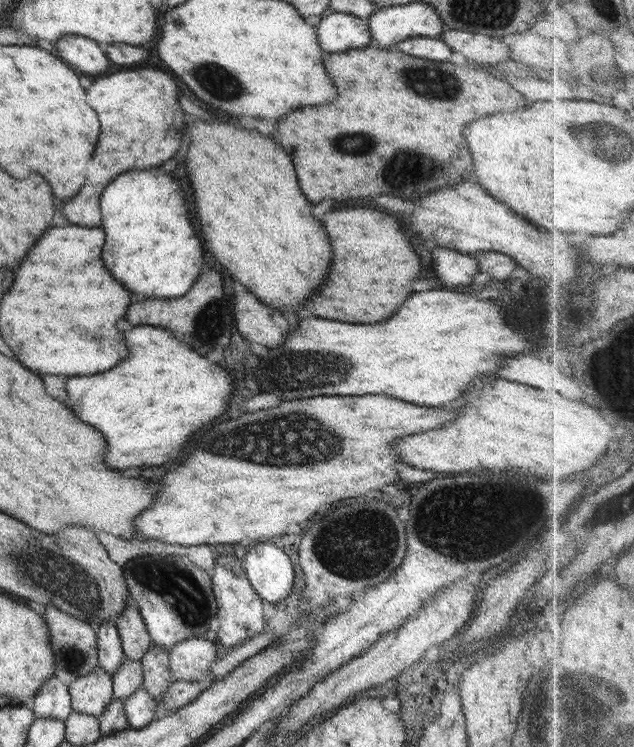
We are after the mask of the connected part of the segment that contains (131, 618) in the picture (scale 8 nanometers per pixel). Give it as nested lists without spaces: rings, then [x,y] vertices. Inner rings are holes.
[[[128,595],[122,613],[114,620],[126,659],[141,661],[142,656],[151,648],[152,642],[138,605],[131,595]]]

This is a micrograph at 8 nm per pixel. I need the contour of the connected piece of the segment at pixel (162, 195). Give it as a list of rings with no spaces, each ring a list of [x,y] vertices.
[[[132,170],[106,186],[100,195],[99,206],[102,230],[106,232],[102,260],[108,272],[132,294],[142,294],[146,298],[178,298],[184,296],[205,271],[204,248],[188,218],[190,208],[186,196],[174,176],[162,170]]]

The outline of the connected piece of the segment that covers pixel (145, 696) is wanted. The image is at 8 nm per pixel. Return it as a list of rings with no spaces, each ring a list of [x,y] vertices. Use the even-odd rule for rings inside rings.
[[[145,689],[136,690],[129,698],[123,700],[124,710],[129,726],[135,729],[145,727],[160,716],[157,700],[152,699]]]

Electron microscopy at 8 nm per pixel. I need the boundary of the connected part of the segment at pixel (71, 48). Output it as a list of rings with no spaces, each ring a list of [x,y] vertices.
[[[66,36],[56,42],[58,56],[76,72],[84,74],[106,74],[110,68],[110,60],[104,50],[82,36]]]

